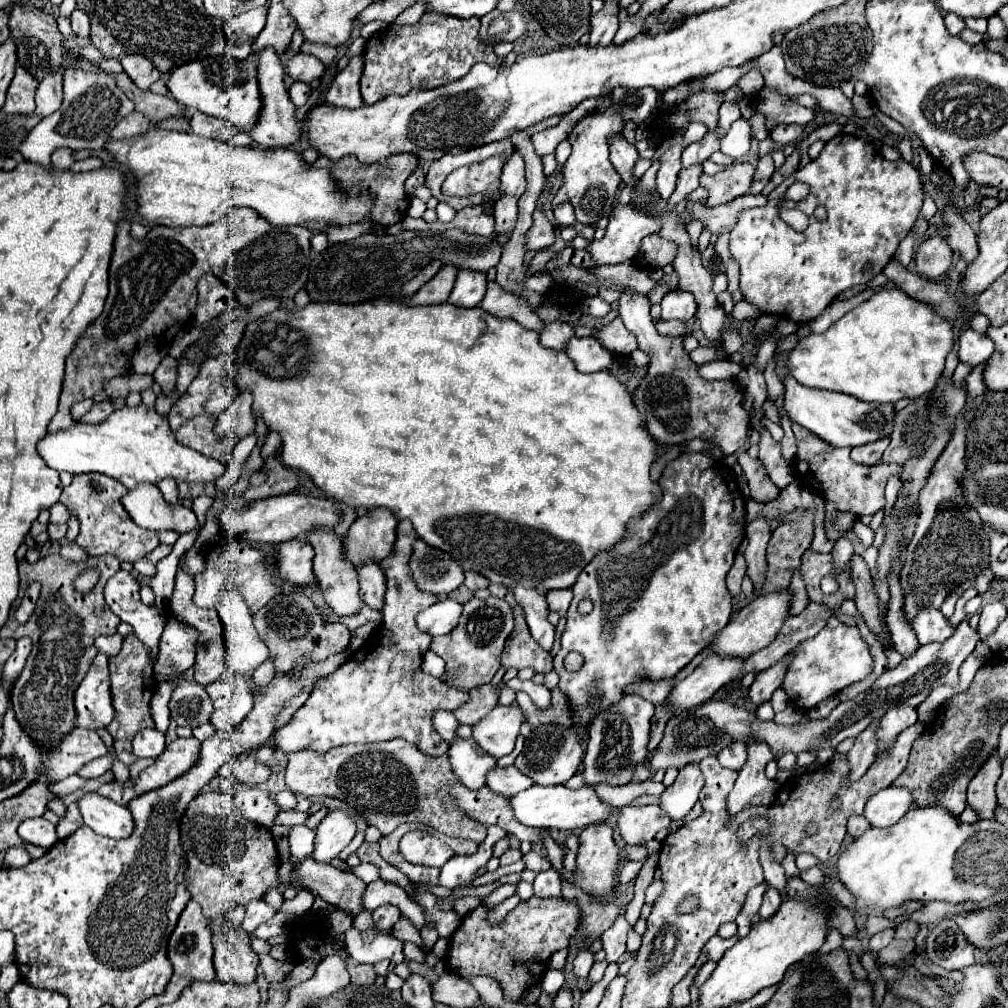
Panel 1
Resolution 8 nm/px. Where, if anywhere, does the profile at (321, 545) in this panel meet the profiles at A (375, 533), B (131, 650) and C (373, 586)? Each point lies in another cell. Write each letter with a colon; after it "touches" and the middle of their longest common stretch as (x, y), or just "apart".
A: touches (345, 555)
B: apart
C: touches (358, 586)

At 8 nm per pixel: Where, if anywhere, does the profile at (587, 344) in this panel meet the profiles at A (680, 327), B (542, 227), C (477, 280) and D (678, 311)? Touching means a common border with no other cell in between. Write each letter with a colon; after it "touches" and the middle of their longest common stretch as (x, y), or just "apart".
A: apart
B: apart
C: apart
D: apart

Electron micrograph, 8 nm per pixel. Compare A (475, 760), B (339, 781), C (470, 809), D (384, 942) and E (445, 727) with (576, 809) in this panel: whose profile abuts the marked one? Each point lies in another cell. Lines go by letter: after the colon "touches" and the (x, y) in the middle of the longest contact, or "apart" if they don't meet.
A: apart
B: apart
C: touches (518, 820)
D: apart
E: apart

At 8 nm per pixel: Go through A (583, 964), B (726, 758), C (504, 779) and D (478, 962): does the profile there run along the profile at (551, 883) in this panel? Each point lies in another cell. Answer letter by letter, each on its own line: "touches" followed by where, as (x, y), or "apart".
A: apart
B: apart
C: apart
D: touches (547, 896)

